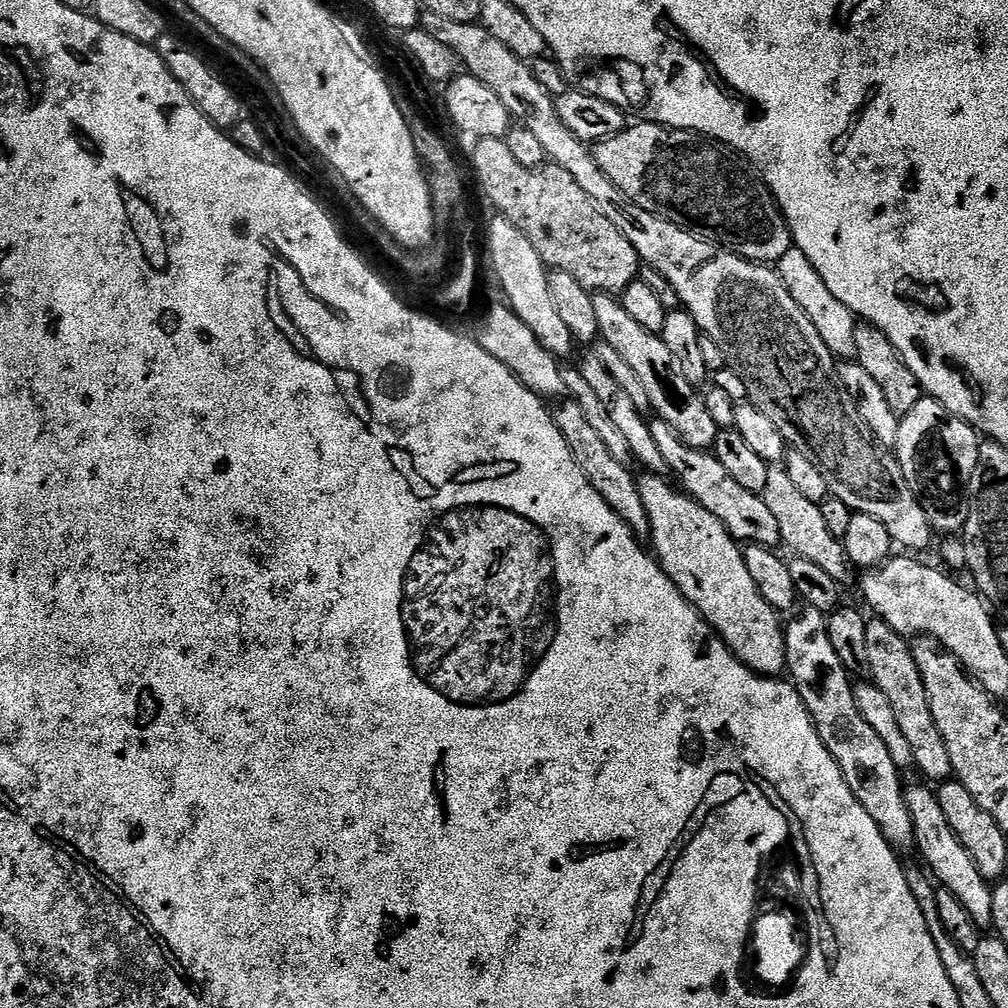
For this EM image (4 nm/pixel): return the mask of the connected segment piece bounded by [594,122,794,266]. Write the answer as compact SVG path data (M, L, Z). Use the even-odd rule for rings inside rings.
M639 123L596 143L594 157L598 170L602 170L602 174L606 174L606 178L610 178L610 182L614 182L614 186L634 202L634 206L642 206L642 210L660 216L666 222L674 222L674 226L738 254L751 264L779 265L782 254L794 247L792 231L771 190L759 175L749 171L739 155L730 154L725 145L715 140L694 132L668 128L664 124Z

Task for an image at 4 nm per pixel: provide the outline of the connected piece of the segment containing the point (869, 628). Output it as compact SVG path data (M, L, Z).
M872 618L866 626L866 647L870 658L867 675L871 683L886 694L890 707L894 710L894 719L906 737L910 746L910 754L915 771L920 771L925 781L943 782L953 779L950 754L946 751L946 742L942 742L942 734L938 730L938 722L934 722L934 714L930 714L930 702L926 698L926 688L922 686L922 676L912 653L912 644L905 637L895 632L884 620Z

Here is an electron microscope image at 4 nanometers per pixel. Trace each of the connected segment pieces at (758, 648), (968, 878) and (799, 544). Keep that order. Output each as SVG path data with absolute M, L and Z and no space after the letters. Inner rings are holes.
M644 474L639 477L638 483L642 494L642 506L646 506L648 531L650 541L652 540L650 548L660 569L670 578L670 582L674 582L674 586L678 586L681 594L694 605L700 617L712 627L712 631L719 636L721 642L751 672L756 673L757 676L779 677L788 667L785 629L782 627L782 622L780 624L781 617L764 601L758 586L754 586L750 578L750 570L746 570L741 545L726 530L726 526L722 526L722 522L718 522L718 518L710 514L710 510L703 508L687 492L677 487L671 479Z
M909 783L904 790L906 810L910 810L910 818L914 822L915 851L920 851L921 858L925 860L923 863L935 883L950 890L950 894L954 894L954 898L966 906L970 918L974 918L980 929L991 929L994 918L993 885L978 870L978 866L974 866L974 858L970 858L970 854L966 854L966 846L958 842L958 834L950 830L950 822L946 822L946 814L942 814L942 806L938 806L935 791L927 783L919 783Z
M776 466L769 471L766 490L762 495L770 514L774 514L778 521L780 544L788 547L795 559L814 563L823 573L830 574L839 586L846 586L851 582L854 565L848 560L843 543L836 540L834 534L830 534L830 526L826 526L826 521L822 518L820 505L810 502L799 493L794 482L790 482L790 474L786 474L783 467Z

